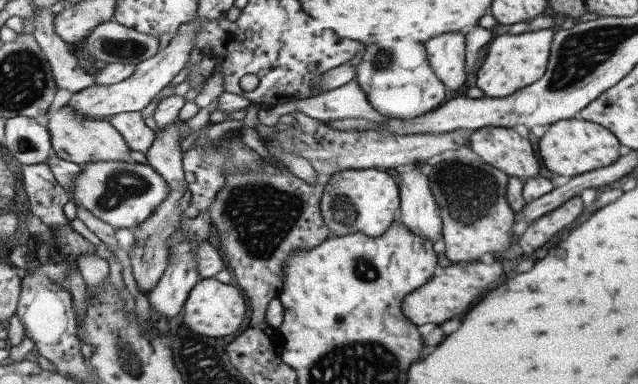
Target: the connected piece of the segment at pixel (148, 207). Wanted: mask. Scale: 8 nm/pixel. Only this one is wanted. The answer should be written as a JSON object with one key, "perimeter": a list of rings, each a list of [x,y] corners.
{"perimeter":[[[92,161],[83,164],[83,171],[73,185],[73,202],[90,209],[100,220],[116,229],[136,229],[150,218],[167,198],[171,186],[164,177],[146,163],[130,161]]]}

